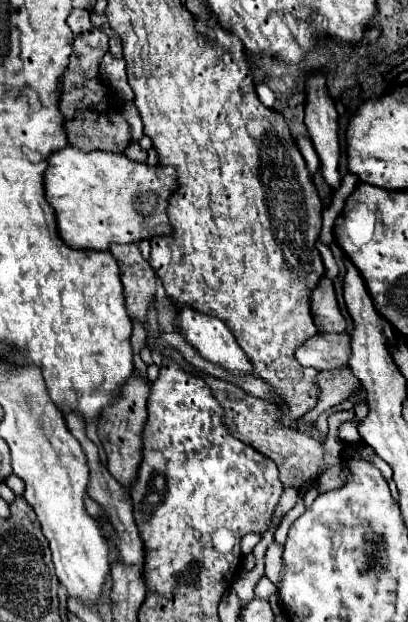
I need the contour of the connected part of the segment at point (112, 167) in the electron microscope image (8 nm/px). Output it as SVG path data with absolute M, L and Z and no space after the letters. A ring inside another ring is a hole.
M63 148L49 156L45 170L45 196L57 216L63 242L79 250L107 250L111 244L131 244L173 232L167 204L179 188L175 168L147 166L115 152L81 152Z

